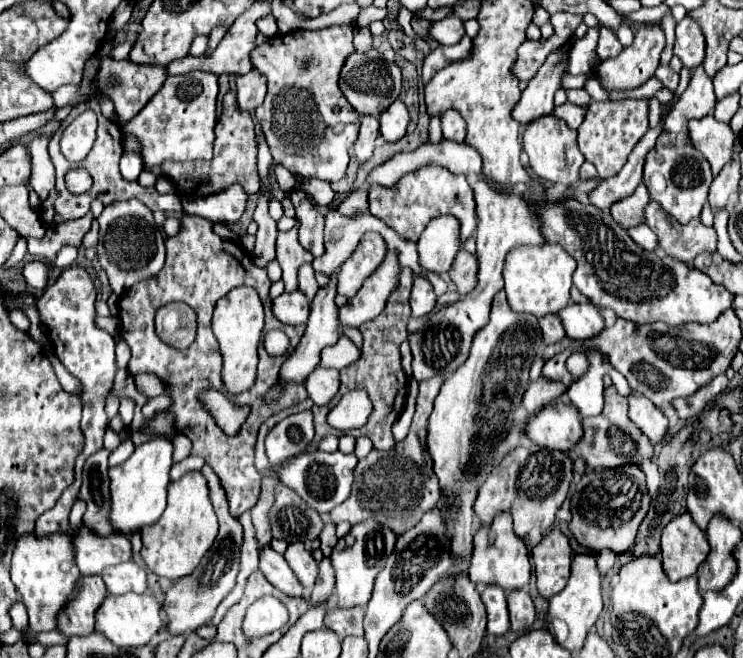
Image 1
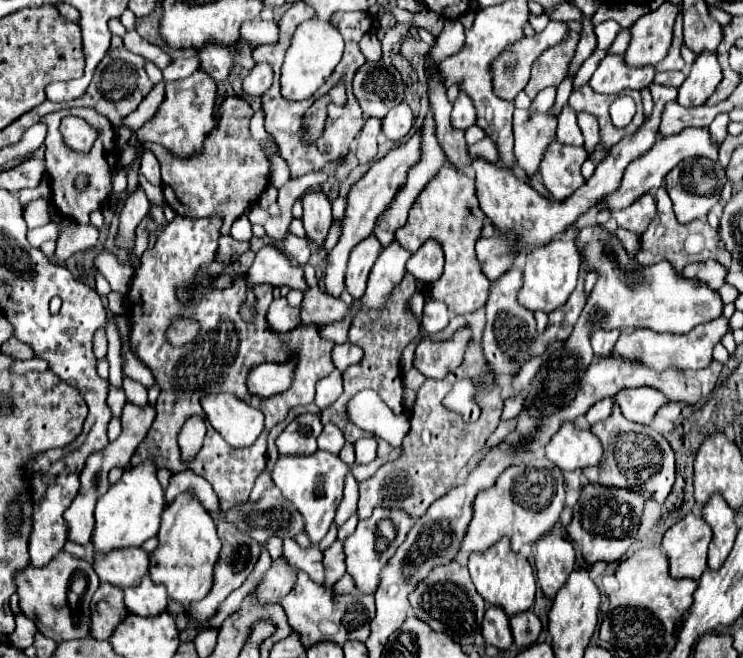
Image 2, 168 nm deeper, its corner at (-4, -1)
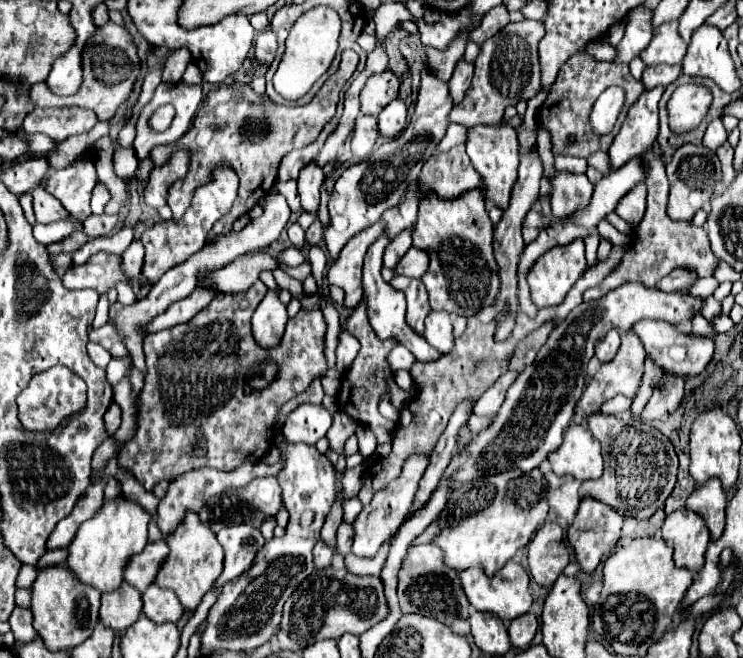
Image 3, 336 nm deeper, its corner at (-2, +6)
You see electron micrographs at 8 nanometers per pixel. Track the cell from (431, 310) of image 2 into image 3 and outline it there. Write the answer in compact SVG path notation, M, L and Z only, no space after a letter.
M432 311L426 317L426 329L424 329L426 341L436 347L438 351L446 353L450 347L454 347L454 337L452 337L452 323L450 315L444 311Z

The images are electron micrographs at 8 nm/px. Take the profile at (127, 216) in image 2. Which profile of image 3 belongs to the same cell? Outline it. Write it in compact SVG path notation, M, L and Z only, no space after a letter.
M118 145L114 151L114 167L116 167L116 173L130 173L134 177L136 169L138 169L138 159L136 159L134 151Z

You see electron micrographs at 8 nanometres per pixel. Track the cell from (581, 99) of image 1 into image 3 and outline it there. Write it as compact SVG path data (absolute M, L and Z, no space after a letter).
M602 151L592 153L592 155L588 157L588 165L596 167L596 169L598 169L598 171L602 171L604 175L608 175L608 173L610 173L610 167L608 167L608 155L606 155L606 153L602 153Z

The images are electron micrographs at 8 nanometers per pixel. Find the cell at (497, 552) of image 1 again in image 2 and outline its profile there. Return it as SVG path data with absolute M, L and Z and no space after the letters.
M502 538L498 544L494 544L490 550L482 554L470 556L468 570L476 590L480 592L486 604L500 606L508 616L514 616L532 608L534 594L536 594L534 570L526 558L518 558L512 550L508 550L508 538Z

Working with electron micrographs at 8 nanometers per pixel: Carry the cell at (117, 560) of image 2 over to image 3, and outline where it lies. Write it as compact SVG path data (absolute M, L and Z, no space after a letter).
M166 541L148 543L142 553L136 553L126 561L124 581L142 593L156 579L158 567L164 557L166 557Z

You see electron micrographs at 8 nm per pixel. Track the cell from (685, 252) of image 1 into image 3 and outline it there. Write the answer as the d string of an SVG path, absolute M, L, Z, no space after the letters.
M652 151L646 155L646 161L648 161L648 179L646 179L648 209L646 209L646 215L640 221L640 225L636 227L634 241L632 241L630 249L624 253L622 261L612 269L612 273L608 273L604 277L604 281L598 287L584 291L586 301L600 299L602 295L606 295L606 291L610 291L610 289L614 289L630 279L642 279L642 283L646 283L648 287L656 287L656 283L676 267L690 267L700 277L712 277L716 267L718 267L718 259L710 251L708 235L706 235L704 227L694 227L690 221L686 221L686 223L672 221L668 217L668 213L666 213L668 179L666 179L664 163L660 161L660 157Z

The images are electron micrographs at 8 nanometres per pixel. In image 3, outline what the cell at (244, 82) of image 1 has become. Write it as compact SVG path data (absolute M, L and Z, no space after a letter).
M270 29L258 33L258 37L256 37L256 41L254 41L254 57L256 57L256 61L258 61L260 65L268 67L268 65L274 61L274 57L276 57L276 47L278 47L278 45L276 45L274 33L272 33Z

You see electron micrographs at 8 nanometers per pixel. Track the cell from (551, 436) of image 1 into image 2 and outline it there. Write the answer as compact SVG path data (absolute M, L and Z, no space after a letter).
M564 422L546 446L546 456L564 472L582 470L588 466L598 466L602 460L602 446L592 432L578 430L572 422Z

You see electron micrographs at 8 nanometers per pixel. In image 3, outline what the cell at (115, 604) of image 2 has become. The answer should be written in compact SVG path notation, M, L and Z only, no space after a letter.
M122 583L118 589L102 595L100 621L116 633L130 627L130 623L138 619L140 611L142 611L140 591L130 587L128 583Z

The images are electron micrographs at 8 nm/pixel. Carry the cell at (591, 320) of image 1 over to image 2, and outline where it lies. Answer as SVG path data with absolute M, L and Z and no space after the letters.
M594 330L592 338L590 338L592 340L592 348L594 348L594 356L596 358L610 356L618 336L620 336L618 330Z

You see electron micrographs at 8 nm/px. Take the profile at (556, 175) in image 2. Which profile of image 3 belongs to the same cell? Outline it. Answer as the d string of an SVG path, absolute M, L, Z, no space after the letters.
M554 171L554 177L550 179L552 195L550 205L558 219L570 215L578 207L588 205L592 197L594 185L588 181L586 175L572 175L570 171Z

